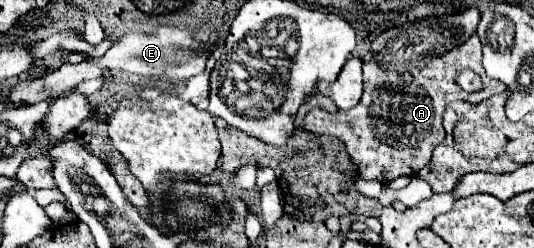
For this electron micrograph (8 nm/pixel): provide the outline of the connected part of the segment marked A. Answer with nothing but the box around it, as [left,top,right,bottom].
[302,35,506,183]

